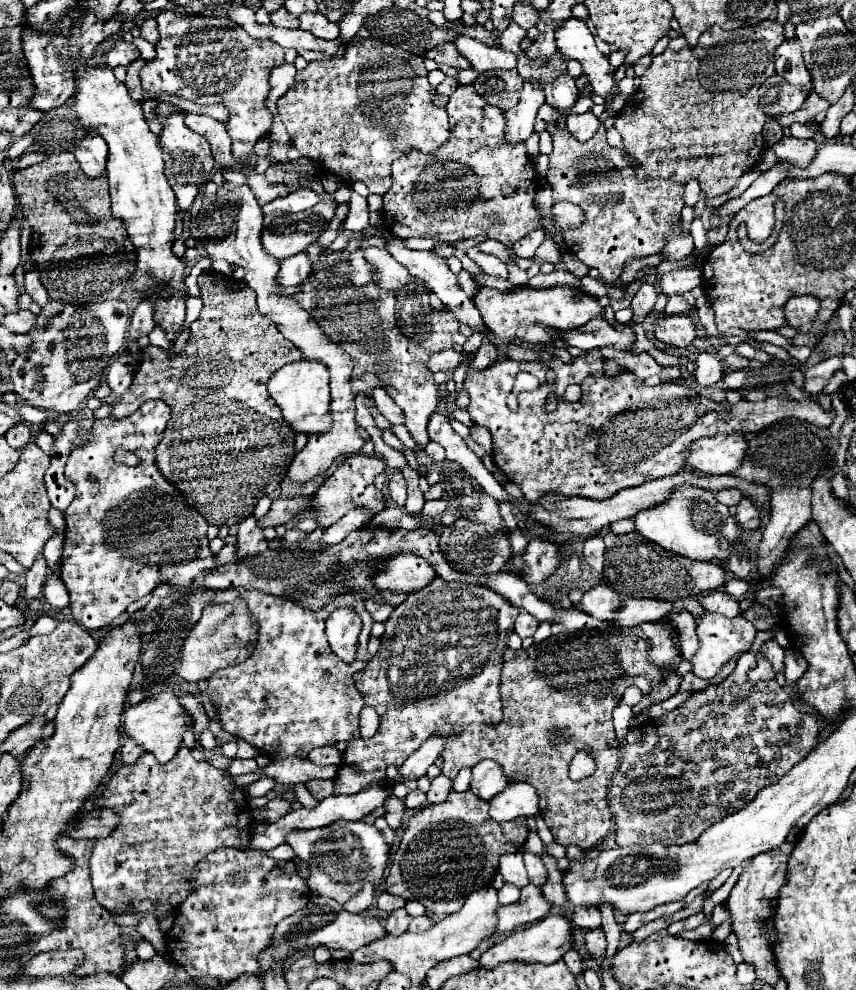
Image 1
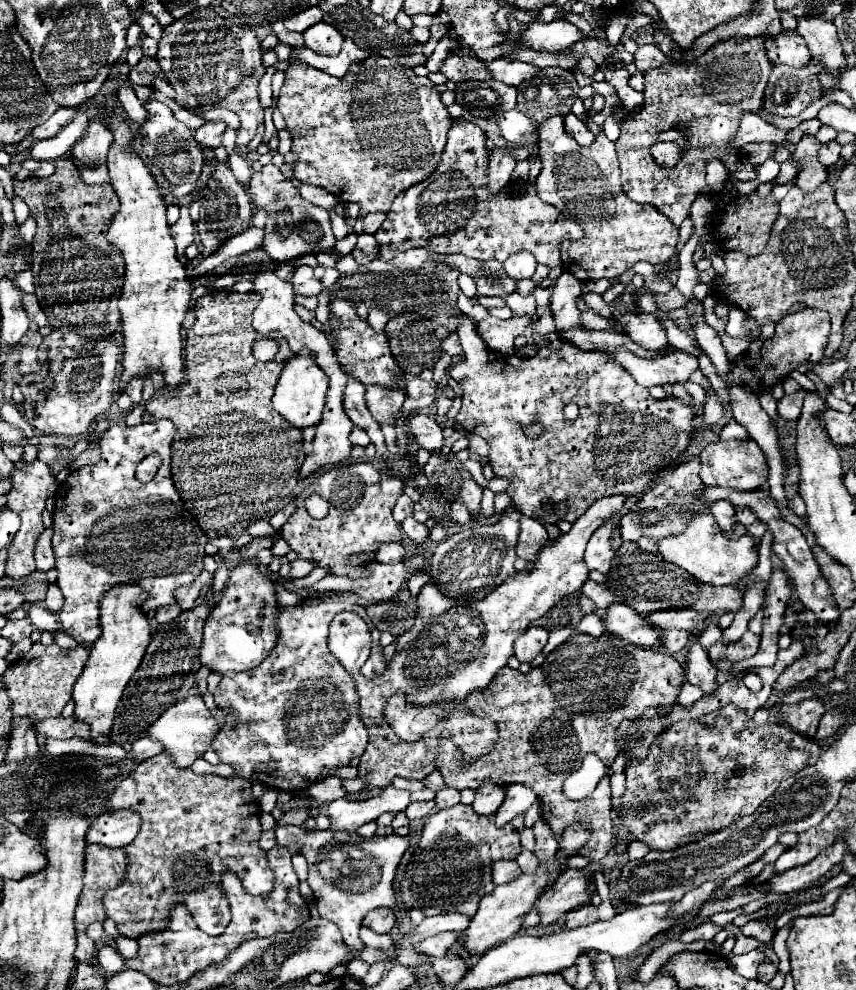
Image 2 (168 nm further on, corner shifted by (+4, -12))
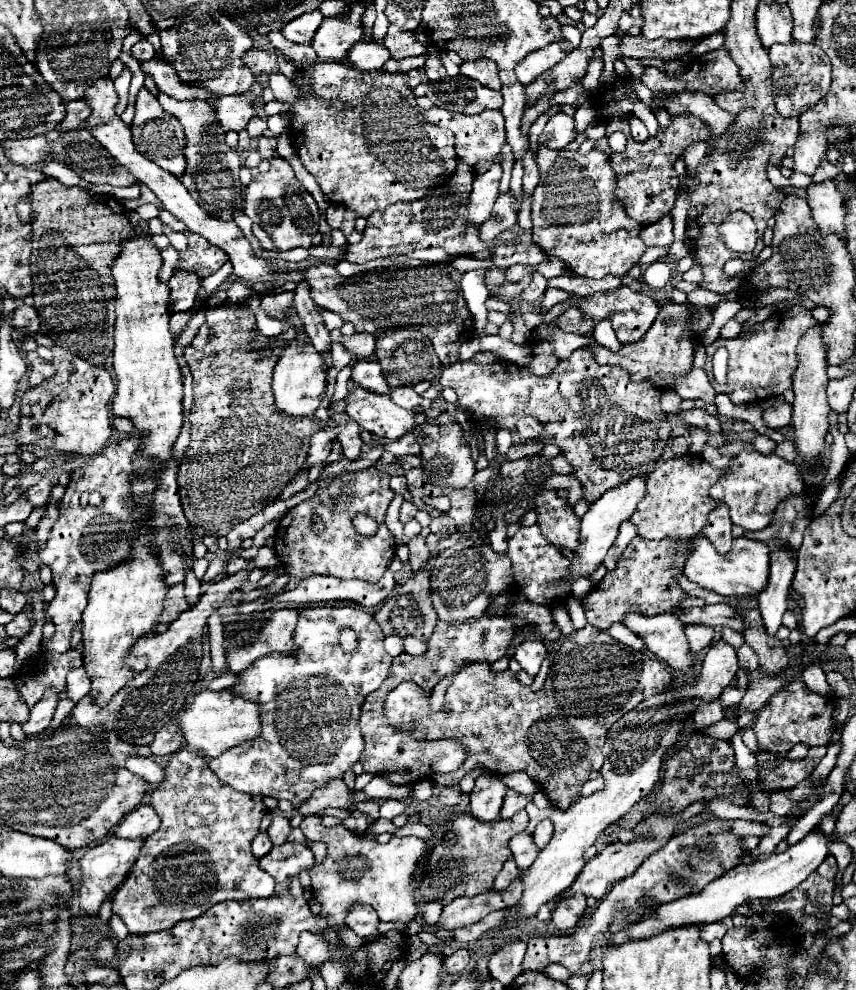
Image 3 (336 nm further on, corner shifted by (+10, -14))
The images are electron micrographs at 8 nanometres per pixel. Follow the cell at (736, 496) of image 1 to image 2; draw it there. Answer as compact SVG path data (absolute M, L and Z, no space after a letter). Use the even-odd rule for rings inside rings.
M719 500L719 502L713 502L711 504L711 514L715 516L719 528L727 534L727 538L733 534L733 526L737 524L737 518L735 518L735 508L731 502L727 500Z

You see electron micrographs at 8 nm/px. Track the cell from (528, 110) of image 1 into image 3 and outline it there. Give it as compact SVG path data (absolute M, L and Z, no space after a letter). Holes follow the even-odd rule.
M493 164L485 174L479 174L475 178L467 216L471 224L483 224L485 220L489 220L493 204L499 196L499 180L501 180L501 164Z

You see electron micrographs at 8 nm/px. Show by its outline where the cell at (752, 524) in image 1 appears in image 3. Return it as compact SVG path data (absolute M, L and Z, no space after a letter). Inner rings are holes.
M741 440L729 442L721 448L711 448L705 444L701 458L717 470L725 470L725 474L709 488L709 496L719 502L725 502L731 510L731 522L745 530L761 530L771 522L771 512L777 504L789 494L801 494L805 482L801 480L801 472L795 464L785 462L775 454L759 454Z

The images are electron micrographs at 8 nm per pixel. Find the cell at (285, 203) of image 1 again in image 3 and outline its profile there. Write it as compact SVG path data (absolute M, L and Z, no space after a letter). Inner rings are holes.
M177 272L169 280L171 288L171 302L169 304L179 304L179 310L191 310L197 300L197 290L199 290L199 280L195 280L193 272Z

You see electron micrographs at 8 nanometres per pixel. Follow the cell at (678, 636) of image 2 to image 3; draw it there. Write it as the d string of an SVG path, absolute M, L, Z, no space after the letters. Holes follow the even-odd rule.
M688 624L685 626L685 636L687 636L687 642L689 642L689 650L699 652L705 646L711 644L715 632L711 628L705 628L705 626Z

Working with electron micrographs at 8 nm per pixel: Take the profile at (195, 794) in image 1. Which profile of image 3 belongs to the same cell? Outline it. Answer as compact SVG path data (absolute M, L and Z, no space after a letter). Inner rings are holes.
M185 746L167 756L163 772L163 782L157 784L157 788L149 794L149 806L159 814L161 828L145 838L139 858L129 872L129 878L113 894L113 914L125 922L129 934L133 936L167 930L181 920L199 918L211 906L223 900L269 898L275 888L273 876L269 876L259 866L259 860L251 854L251 842L257 836L261 818L267 812L265 804L255 802L249 794L221 784L217 776L209 772L207 760L193 756L193 752L189 752Z

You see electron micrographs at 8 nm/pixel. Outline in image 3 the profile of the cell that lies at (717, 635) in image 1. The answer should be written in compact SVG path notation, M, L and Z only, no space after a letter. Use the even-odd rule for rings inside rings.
M743 644L743 646L737 650L737 660L739 660L739 666L745 668L745 670L749 670L749 672L759 666L757 654L755 654L753 648L749 648L747 644Z

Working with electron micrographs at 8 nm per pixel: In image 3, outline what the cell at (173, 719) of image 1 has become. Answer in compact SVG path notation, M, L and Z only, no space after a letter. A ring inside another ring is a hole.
M203 690L195 696L193 702L185 704L175 716L173 722L177 722L181 734L185 736L185 744L191 746L191 752L205 756L207 760L217 758L221 752L259 736L259 708L257 704L249 700L241 700L239 696L233 696L227 690L211 692Z

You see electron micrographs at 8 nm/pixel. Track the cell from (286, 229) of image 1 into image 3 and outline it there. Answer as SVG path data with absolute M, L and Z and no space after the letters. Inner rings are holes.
M275 156L271 160L271 168L265 174L259 174L257 178L253 178L245 190L247 194L245 194L243 212L249 214L253 222L259 222L263 226L263 230L275 242L279 252L293 250L297 246L303 246L303 248L313 246L311 240L319 232L319 218L321 218L319 206L313 200L313 196L301 186L301 182L295 178L293 168L287 160Z

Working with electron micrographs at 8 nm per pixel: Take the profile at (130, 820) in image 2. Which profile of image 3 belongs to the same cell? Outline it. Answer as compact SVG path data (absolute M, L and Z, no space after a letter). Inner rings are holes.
M141 804L141 806L133 808L121 820L121 824L115 828L115 836L125 838L125 840L133 840L133 838L139 838L139 836L149 836L159 828L159 824L161 824L161 820L153 812L153 808L149 808L147 804Z

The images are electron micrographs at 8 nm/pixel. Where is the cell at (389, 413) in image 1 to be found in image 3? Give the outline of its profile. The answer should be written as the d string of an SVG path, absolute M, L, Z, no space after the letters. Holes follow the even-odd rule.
M359 360L353 364L353 376L355 384L359 384L361 388L375 392L375 394L389 394L391 386L385 382L385 376L381 372L381 366L377 362L367 362L367 360Z

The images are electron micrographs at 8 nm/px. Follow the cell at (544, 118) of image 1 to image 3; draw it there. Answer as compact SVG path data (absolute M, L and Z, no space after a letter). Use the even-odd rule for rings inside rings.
M431 108L425 112L425 118L455 134L455 150L457 152L465 150L465 154L457 154L457 156L461 156L461 160L465 160L471 166L475 166L479 160L495 158L501 146L505 144L505 118L499 110L485 110L477 116L465 116L465 114L455 114L443 108Z

